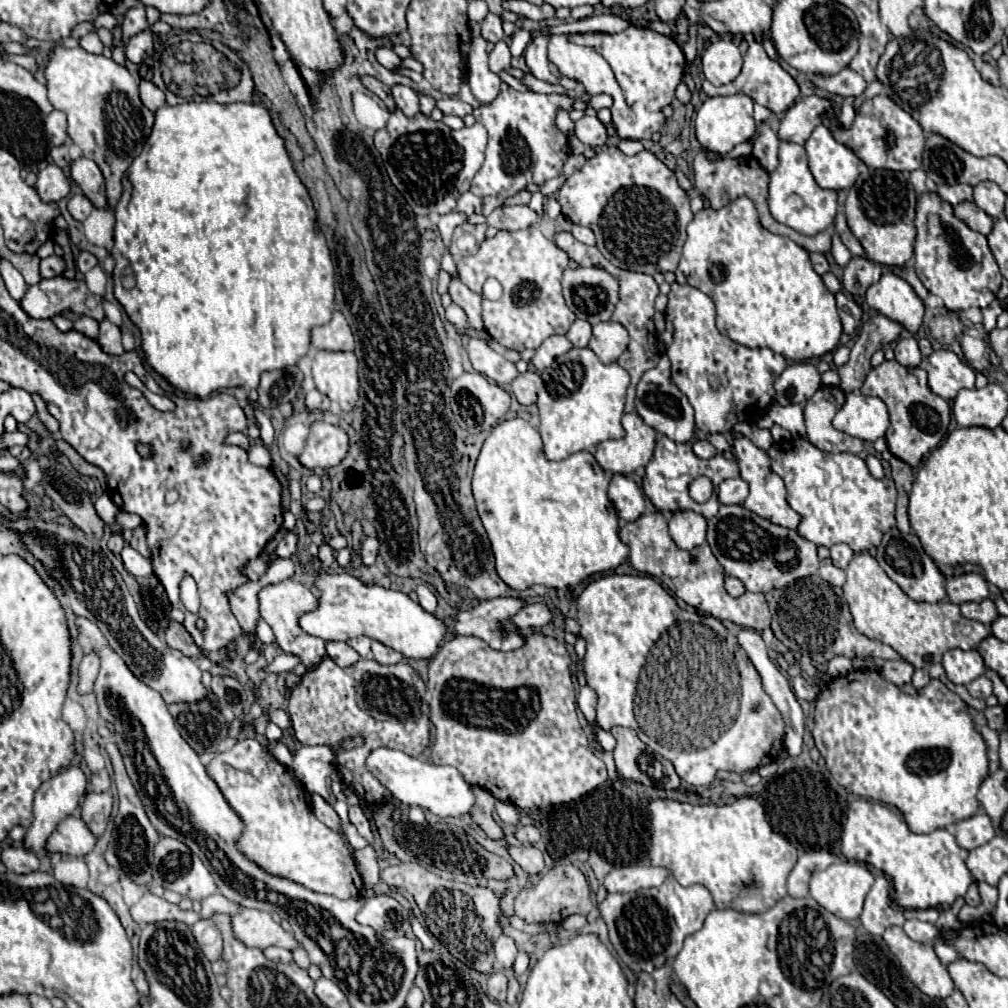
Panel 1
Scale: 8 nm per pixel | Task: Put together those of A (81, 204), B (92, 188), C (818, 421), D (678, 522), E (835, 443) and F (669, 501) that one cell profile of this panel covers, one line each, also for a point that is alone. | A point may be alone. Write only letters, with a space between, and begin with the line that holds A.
A
B
C E
D
F

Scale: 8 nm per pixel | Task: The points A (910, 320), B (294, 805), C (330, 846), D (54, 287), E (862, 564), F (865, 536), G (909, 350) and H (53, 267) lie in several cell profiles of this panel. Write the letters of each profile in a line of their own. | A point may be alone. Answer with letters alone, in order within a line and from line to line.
A
B C
D
E
F
G
H

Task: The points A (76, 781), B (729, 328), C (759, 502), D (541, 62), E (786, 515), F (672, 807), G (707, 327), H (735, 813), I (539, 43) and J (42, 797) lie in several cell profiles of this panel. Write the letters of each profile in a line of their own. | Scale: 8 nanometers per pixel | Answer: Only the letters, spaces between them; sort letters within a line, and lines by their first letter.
A J
B
C E
D I
F H
G

